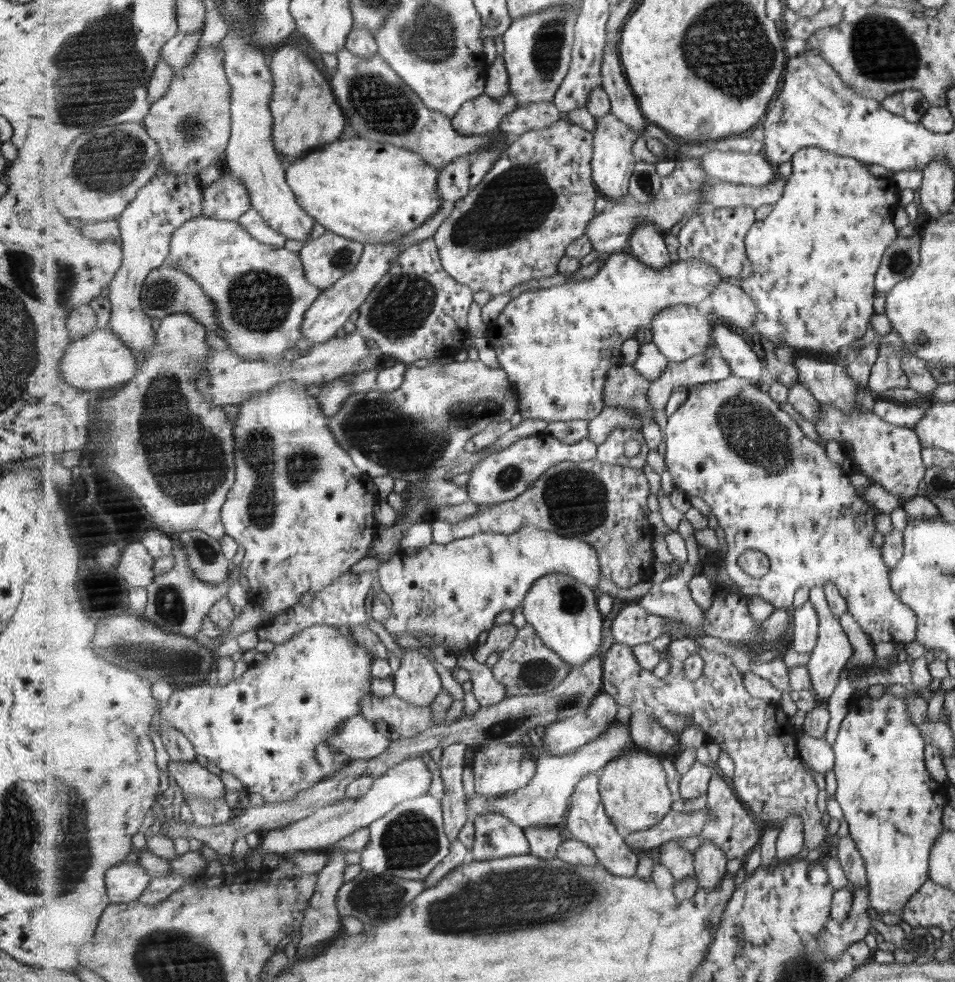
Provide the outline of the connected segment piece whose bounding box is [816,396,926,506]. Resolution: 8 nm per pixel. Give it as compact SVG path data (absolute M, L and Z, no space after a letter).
M862 396L860 399L859 410L853 414L842 412L833 406L821 406L816 431L826 443L850 443L857 472L869 477L873 483L879 483L887 492L899 495L901 506L907 499L917 495L917 485L926 472L922 463L921 442L913 429L888 424L874 412L873 405L867 398Z

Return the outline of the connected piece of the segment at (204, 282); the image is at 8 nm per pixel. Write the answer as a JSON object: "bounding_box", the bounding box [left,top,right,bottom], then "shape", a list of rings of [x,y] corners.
{"bounding_box":[168,214,324,361],"shape":[[[203,214],[185,223],[173,234],[168,264],[179,266],[181,271],[193,276],[208,296],[218,304],[218,318],[224,331],[223,339],[233,353],[244,361],[286,361],[289,352],[302,338],[302,323],[306,312],[324,291],[307,280],[300,252],[287,248],[275,249],[251,236],[239,221],[217,220]]]}

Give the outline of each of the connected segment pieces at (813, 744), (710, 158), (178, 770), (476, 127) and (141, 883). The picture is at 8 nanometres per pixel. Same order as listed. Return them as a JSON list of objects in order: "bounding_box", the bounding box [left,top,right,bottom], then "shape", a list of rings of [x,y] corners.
[{"bounding_box":[798,733,836,774],"shape":[[[803,733],[798,738],[800,756],[813,771],[819,774],[827,774],[834,771],[836,754],[832,746],[824,738],[815,738]]]},{"bounding_box":[701,148,777,186],"shape":[[[760,148],[754,149],[750,154],[745,152],[722,152],[717,149],[707,151],[701,158],[701,166],[705,167],[705,172],[709,176],[709,183],[731,182],[740,185],[765,186],[777,177],[776,166],[769,161],[767,154]]]},{"bounding_box":[167,760,225,800],"shape":[[[170,760],[167,766],[169,777],[182,789],[185,798],[216,800],[225,796],[221,778],[197,761]]]},{"bounding_box":[452,93,519,136],"shape":[[[511,93],[503,100],[493,100],[487,94],[483,94],[473,100],[468,100],[459,109],[458,114],[452,118],[452,122],[454,127],[465,136],[486,135],[491,131],[497,131],[505,115],[513,113],[519,106],[517,98],[513,97]]]},{"bounding_box":[106,860,153,903],"shape":[[[129,860],[116,864],[106,873],[106,887],[111,903],[130,903],[138,900],[150,887],[153,879],[145,867]]]}]

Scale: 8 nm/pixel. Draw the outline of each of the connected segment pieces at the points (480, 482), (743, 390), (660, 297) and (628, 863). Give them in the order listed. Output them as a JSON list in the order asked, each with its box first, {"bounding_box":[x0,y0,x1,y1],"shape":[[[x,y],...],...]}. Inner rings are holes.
[{"bounding_box":[466,433,598,507],"shape":[[[546,433],[522,438],[480,461],[472,470],[466,488],[471,501],[485,507],[517,499],[549,468],[565,461],[577,460],[582,463],[595,459],[598,456],[598,446],[587,438],[569,445]]]},{"bounding_box":[666,375,917,643],"shape":[[[732,375],[730,378],[720,380],[719,382],[707,382],[700,385],[691,385],[687,399],[679,408],[668,418],[666,433],[666,454],[668,472],[672,475],[674,486],[684,490],[688,496],[699,496],[709,504],[712,513],[718,520],[718,526],[724,530],[725,540],[728,545],[728,551],[724,559],[727,564],[728,576],[731,576],[733,585],[737,591],[744,596],[761,596],[766,602],[776,608],[786,608],[792,606],[795,592],[801,587],[815,588],[825,584],[836,584],[841,594],[848,600],[848,610],[859,622],[863,631],[865,631],[873,642],[893,642],[908,643],[917,636],[917,617],[914,609],[910,609],[906,604],[898,599],[893,589],[890,587],[889,568],[886,560],[883,558],[882,549],[873,544],[873,536],[879,532],[877,530],[877,518],[884,512],[872,505],[862,496],[857,496],[855,486],[851,484],[849,475],[843,471],[841,464],[831,460],[827,454],[826,447],[819,446],[817,442],[809,440],[799,422],[791,418],[789,412],[781,410],[779,403],[775,402],[769,395],[769,391],[762,392],[759,387],[749,379],[743,379]],[[747,550],[759,550],[771,560],[769,573],[760,579],[751,578],[745,574],[737,564],[737,558],[747,552]]]},{"bounding_box":[486,251,728,424],"shape":[[[621,251],[609,255],[591,279],[522,292],[509,302],[497,320],[487,324],[486,338],[495,349],[501,368],[518,389],[521,398],[519,413],[524,418],[538,418],[548,424],[581,419],[590,421],[606,406],[604,398],[609,368],[618,367],[617,354],[619,366],[623,364],[623,344],[637,339],[641,330],[651,332],[659,312],[678,305],[697,305],[728,278],[721,276],[717,268],[705,260],[679,260],[659,270],[647,266],[635,255]]]},{"bounding_box":[566,774,639,878],"shape":[[[589,774],[576,788],[570,811],[566,818],[566,826],[574,839],[587,844],[598,856],[600,863],[615,876],[631,878],[636,876],[639,866],[639,851],[626,844],[623,836],[617,832],[617,826],[606,814],[606,806],[602,802],[599,774]]]}]

